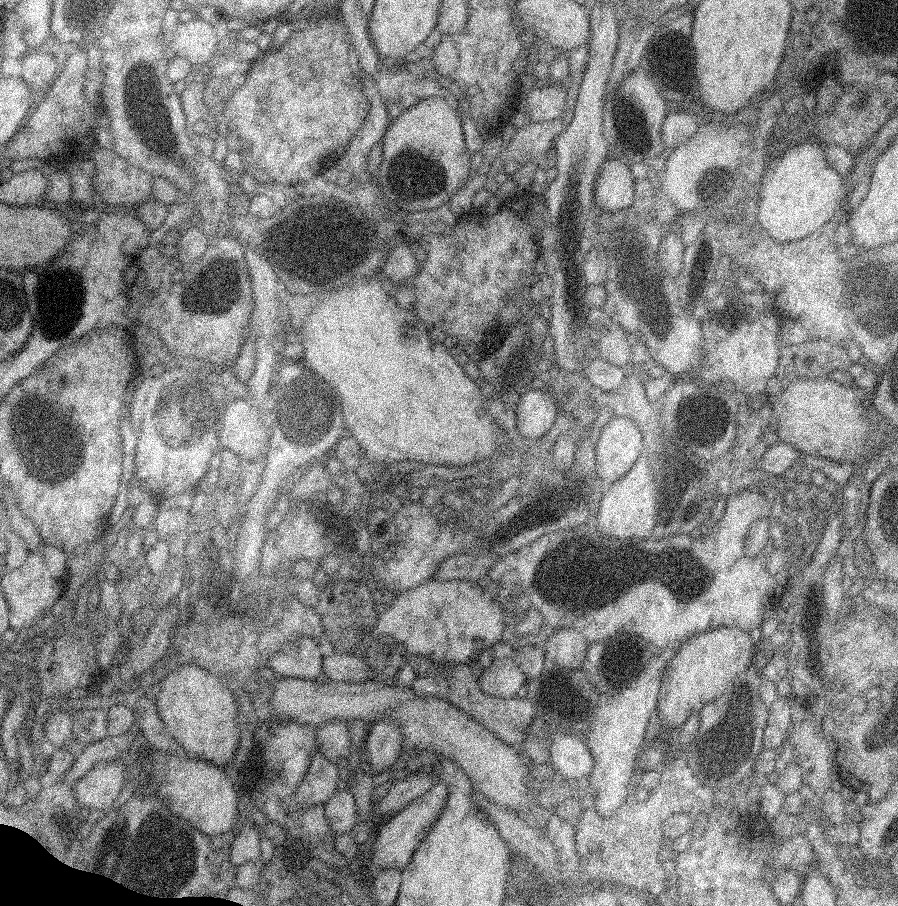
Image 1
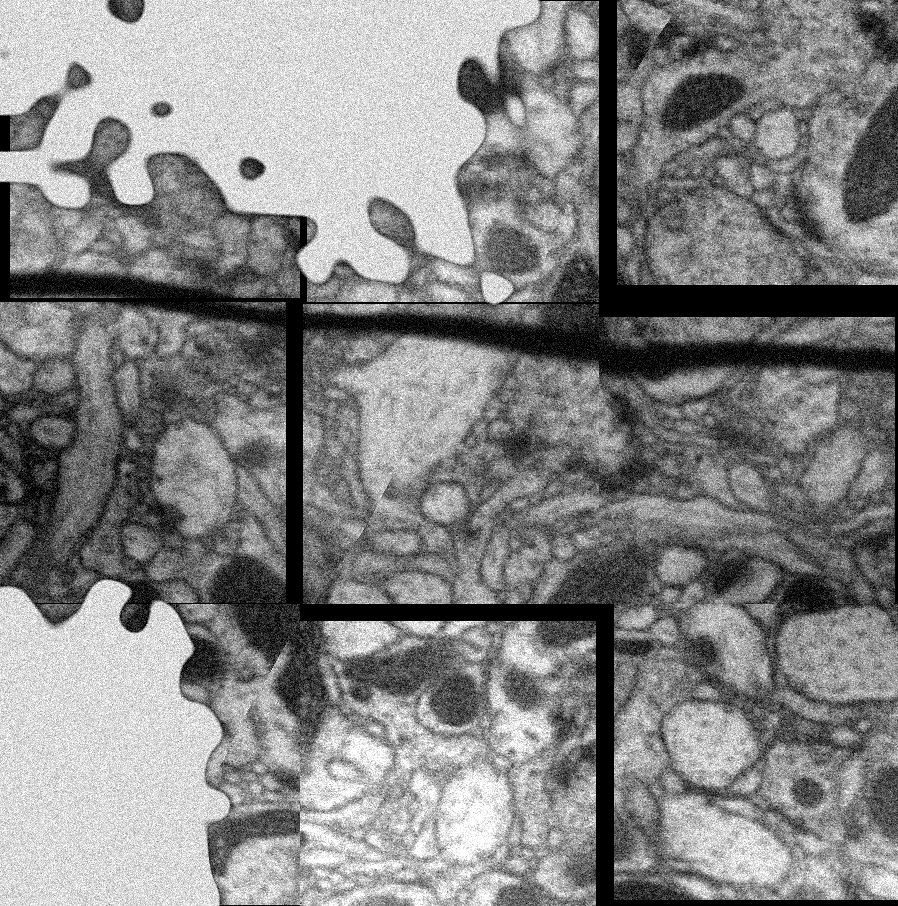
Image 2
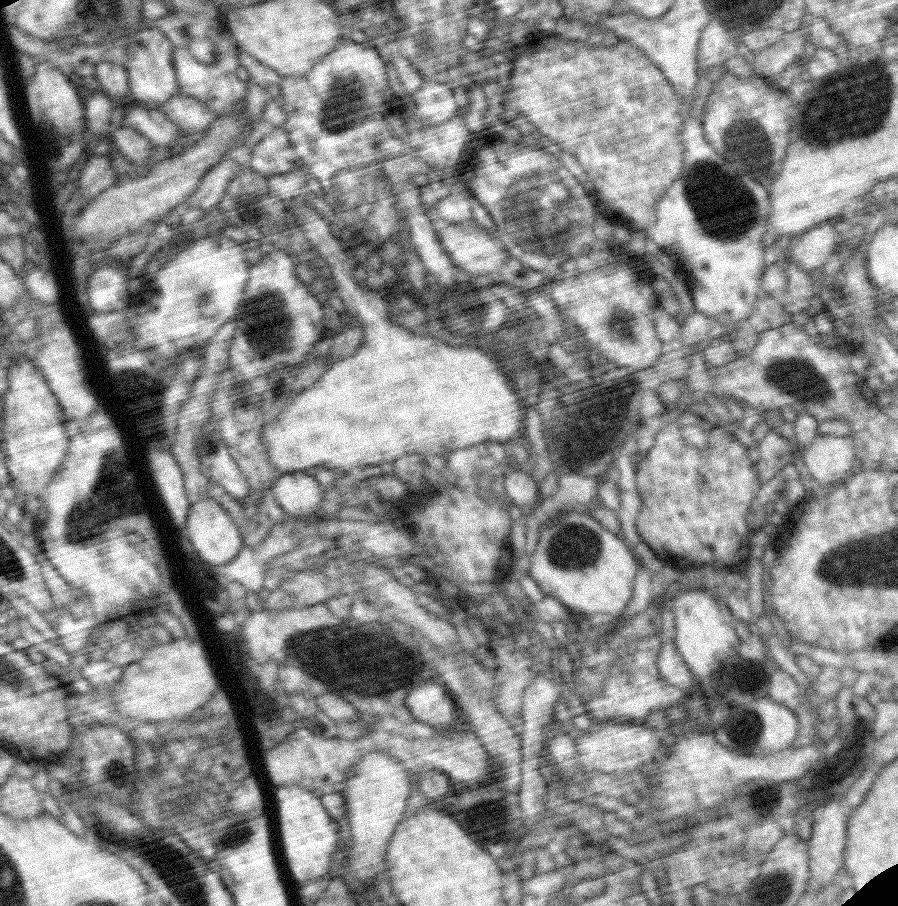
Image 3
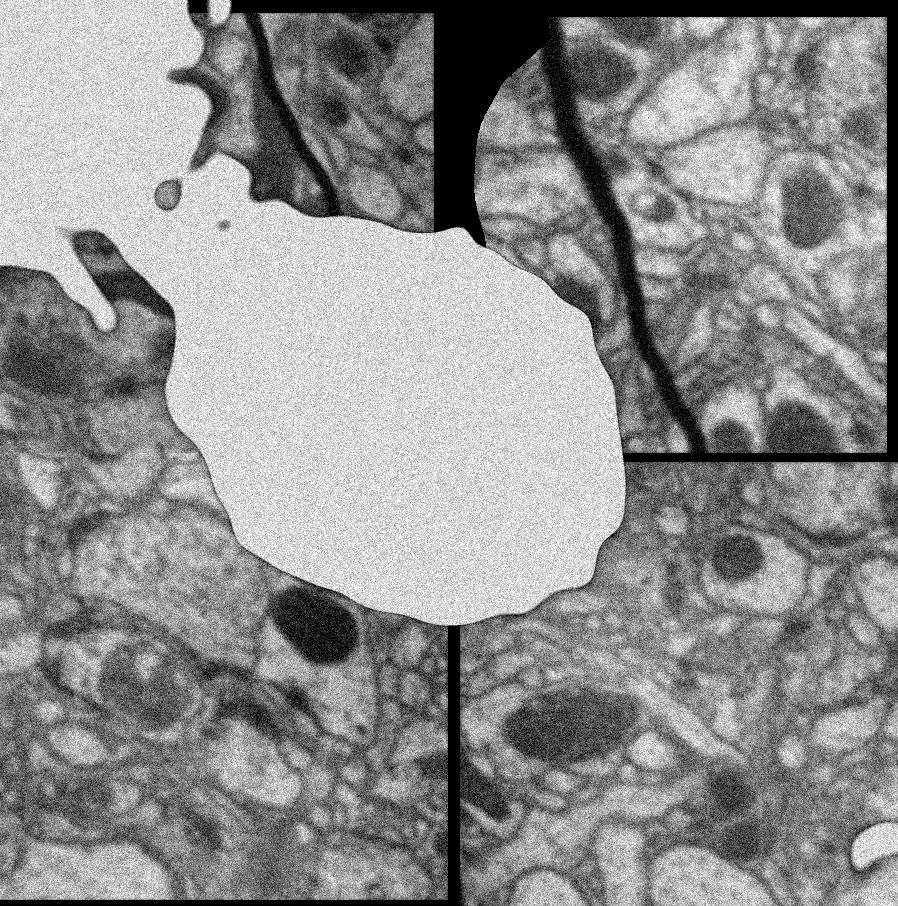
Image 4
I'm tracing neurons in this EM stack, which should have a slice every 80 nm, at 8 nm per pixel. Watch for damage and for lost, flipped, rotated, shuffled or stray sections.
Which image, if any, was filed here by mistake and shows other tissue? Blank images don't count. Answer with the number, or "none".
none

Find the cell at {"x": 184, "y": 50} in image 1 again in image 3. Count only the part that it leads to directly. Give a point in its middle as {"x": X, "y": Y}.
{"x": 828, "y": 458}

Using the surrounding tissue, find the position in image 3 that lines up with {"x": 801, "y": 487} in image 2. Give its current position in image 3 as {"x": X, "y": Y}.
{"x": 569, "y": 740}

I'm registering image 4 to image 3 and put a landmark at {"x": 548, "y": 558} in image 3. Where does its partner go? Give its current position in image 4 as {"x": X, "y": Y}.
{"x": 714, "y": 576}

